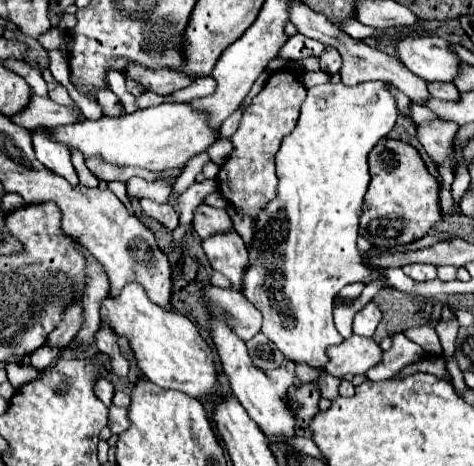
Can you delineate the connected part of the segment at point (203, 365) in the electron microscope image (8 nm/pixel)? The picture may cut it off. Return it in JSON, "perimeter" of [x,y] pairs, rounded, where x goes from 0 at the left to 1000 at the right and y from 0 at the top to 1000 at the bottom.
{"perimeter":[[[268,609],[255,635],[213,648],[213,682],[230,687],[238,708],[272,725],[293,794],[331,828],[382,837],[407,854],[445,858],[458,850],[462,803],[445,742],[424,725],[411,695],[369,665],[344,665],[323,652],[293,609]]]}

